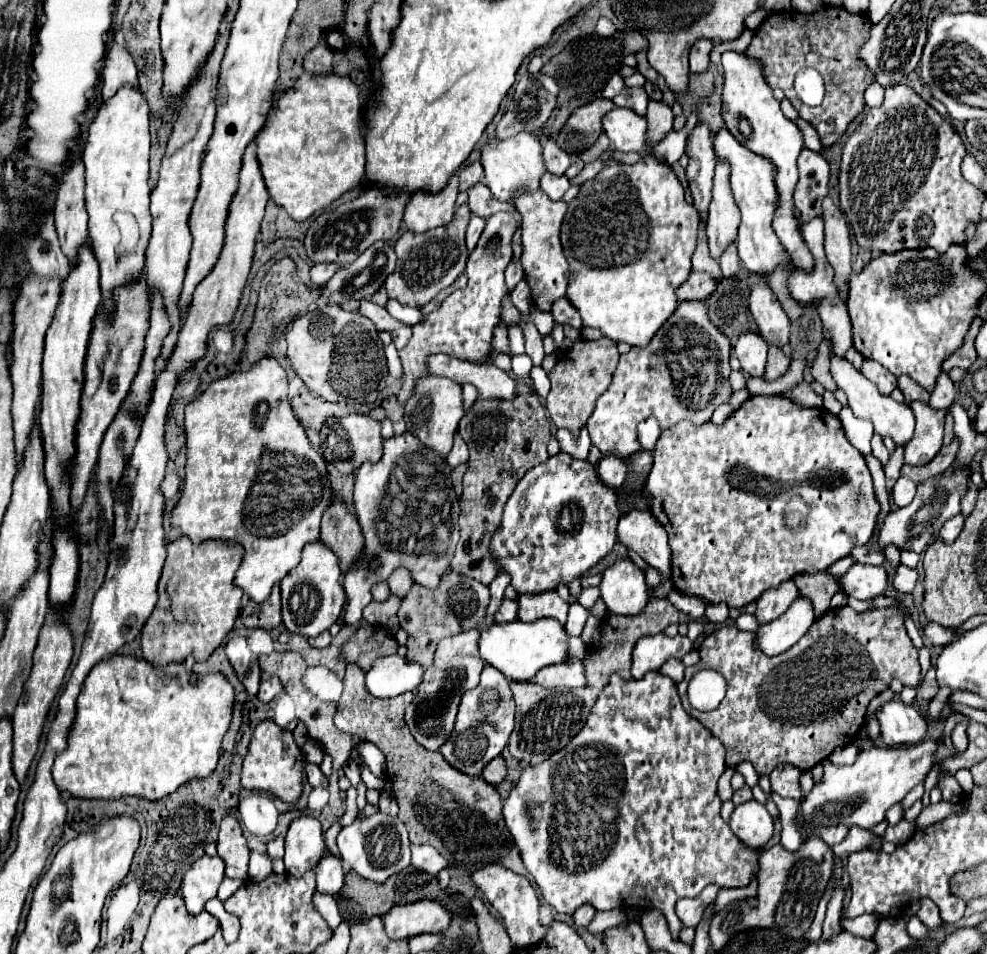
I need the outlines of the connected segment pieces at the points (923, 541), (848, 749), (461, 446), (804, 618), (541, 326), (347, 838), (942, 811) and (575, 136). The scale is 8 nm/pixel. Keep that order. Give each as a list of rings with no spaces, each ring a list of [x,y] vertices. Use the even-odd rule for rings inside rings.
[[[950,467],[946,471],[946,475],[938,477],[940,483],[936,487],[926,489],[926,483],[918,485],[918,491],[916,491],[916,497],[912,499],[912,503],[890,511],[888,517],[884,519],[884,525],[882,525],[878,541],[876,541],[878,549],[884,551],[888,545],[894,545],[900,551],[922,553],[934,541],[934,537],[938,537],[938,531],[944,525],[944,521],[950,519],[952,515],[960,513],[960,497],[966,491],[968,477],[970,477],[970,471],[954,471],[954,467]]]
[[[846,745],[846,747],[838,747],[836,753],[832,753],[828,759],[832,765],[852,765],[856,761],[856,755],[858,755],[858,749],[856,745]]]
[[[456,433],[456,437],[454,437],[454,447],[452,447],[452,451],[448,453],[446,461],[448,461],[450,467],[456,467],[456,465],[468,461],[468,447],[466,447],[464,439],[462,439],[458,433]]]
[[[798,597],[788,607],[786,613],[782,613],[778,619],[764,627],[758,627],[756,643],[760,645],[760,651],[766,653],[768,657],[780,655],[788,651],[808,631],[812,623],[814,623],[812,603]]]
[[[532,309],[532,321],[538,327],[540,337],[550,335],[552,329],[554,329],[554,321],[552,321],[552,315],[550,313],[536,313],[536,309]]]
[[[376,813],[366,819],[356,819],[338,835],[338,849],[344,863],[364,879],[384,883],[390,875],[400,873],[410,865],[410,839],[404,823],[398,817]]]
[[[962,800],[958,803],[941,801],[937,804],[929,804],[921,811],[916,819],[916,828],[920,829],[922,827],[927,827],[932,823],[936,823],[946,817],[949,817],[952,813],[957,813],[962,809],[963,804],[964,801]]]
[[[594,99],[588,105],[578,107],[558,133],[558,147],[572,155],[578,155],[584,149],[588,149],[602,133],[600,121],[612,107],[614,103],[608,99]]]

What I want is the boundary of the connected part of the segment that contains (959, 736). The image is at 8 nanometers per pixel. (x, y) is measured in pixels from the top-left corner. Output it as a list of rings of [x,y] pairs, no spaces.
[[[958,723],[954,727],[954,731],[952,731],[952,743],[958,749],[958,755],[962,755],[962,751],[966,751],[966,747],[968,747],[968,733],[966,733],[966,729],[968,729],[968,723]]]

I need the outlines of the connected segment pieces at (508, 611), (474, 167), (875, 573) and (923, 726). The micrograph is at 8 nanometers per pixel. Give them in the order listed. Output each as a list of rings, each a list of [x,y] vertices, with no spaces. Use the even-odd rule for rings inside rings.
[[[504,599],[498,609],[498,621],[516,621],[516,601]]]
[[[480,161],[464,167],[464,169],[460,171],[460,191],[468,191],[470,187],[482,183],[482,173],[484,173],[484,169],[482,169]]]
[[[854,563],[844,575],[838,577],[838,583],[846,595],[866,601],[866,599],[884,595],[888,577],[886,577],[884,567],[880,567],[880,565]]]
[[[892,699],[884,703],[876,711],[876,719],[880,725],[880,737],[886,745],[914,745],[922,741],[928,731],[926,719],[912,705],[902,703],[900,699]]]

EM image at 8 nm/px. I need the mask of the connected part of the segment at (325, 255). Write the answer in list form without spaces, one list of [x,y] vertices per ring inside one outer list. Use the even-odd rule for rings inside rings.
[[[370,187],[358,199],[342,203],[334,209],[324,211],[316,217],[304,237],[304,247],[312,263],[336,263],[338,267],[350,265],[358,255],[362,255],[374,241],[390,241],[402,225],[402,209],[408,203],[406,193],[386,197],[380,189]]]

